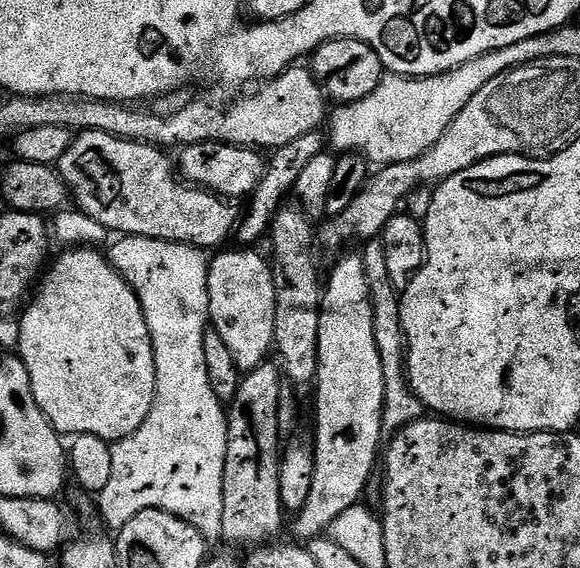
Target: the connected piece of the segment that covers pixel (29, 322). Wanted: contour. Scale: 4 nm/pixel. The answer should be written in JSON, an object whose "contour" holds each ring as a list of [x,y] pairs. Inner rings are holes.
{"contour":[[[78,246],[52,260],[40,280],[39,290],[32,296],[33,304],[31,299],[20,316],[19,357],[25,362],[39,409],[58,433],[65,437],[94,435],[116,441],[136,433],[151,413],[155,397],[155,357],[151,333],[137,295],[99,252],[92,246]]]}

